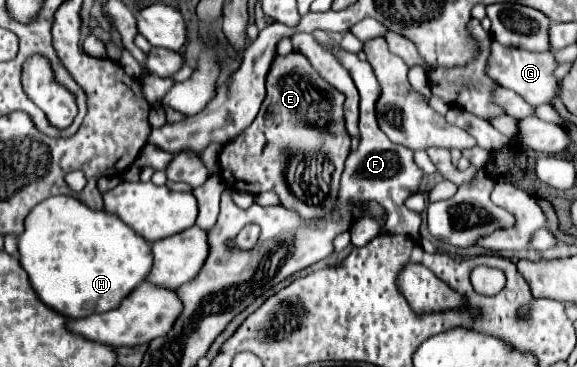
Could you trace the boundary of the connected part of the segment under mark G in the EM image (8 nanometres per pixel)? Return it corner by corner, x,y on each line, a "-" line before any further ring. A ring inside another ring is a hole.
495,40
491,42
489,60
487,60
487,66
485,66
485,74
493,82
515,90
531,106
549,104
551,98
557,98
559,80
555,80
551,76
553,70
555,70
555,60
549,52
529,52
529,50
523,50
523,48
507,48
507,46
503,46

